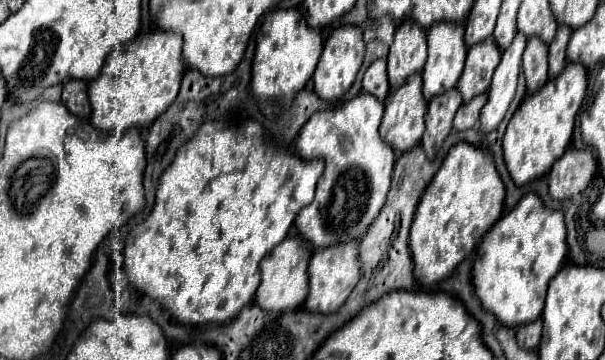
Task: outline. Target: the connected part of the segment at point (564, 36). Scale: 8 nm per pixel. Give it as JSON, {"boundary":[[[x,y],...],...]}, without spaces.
{"boundary":[[[564,24],[558,26],[558,32],[550,44],[550,60],[548,60],[550,62],[550,68],[548,68],[550,78],[558,76],[562,72],[562,68],[566,66],[566,46],[568,46],[570,34],[572,34],[570,28],[566,28]]]}

